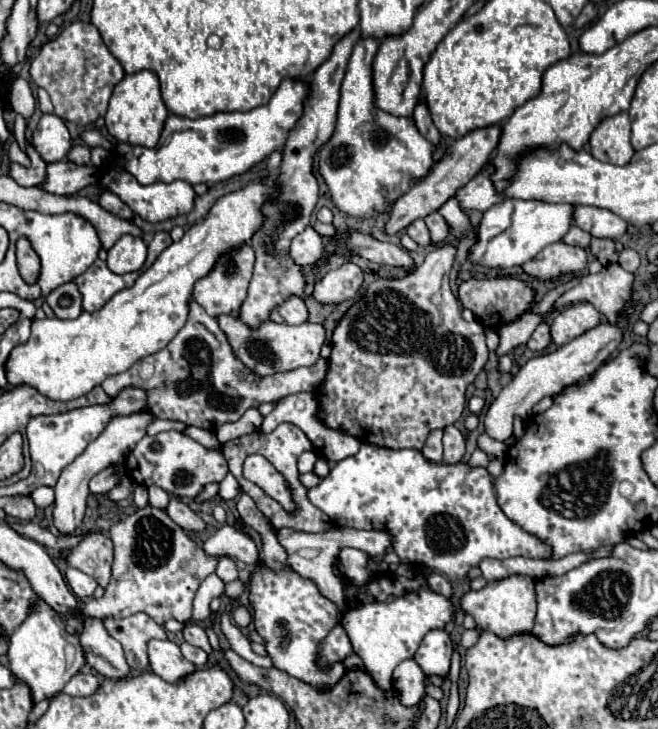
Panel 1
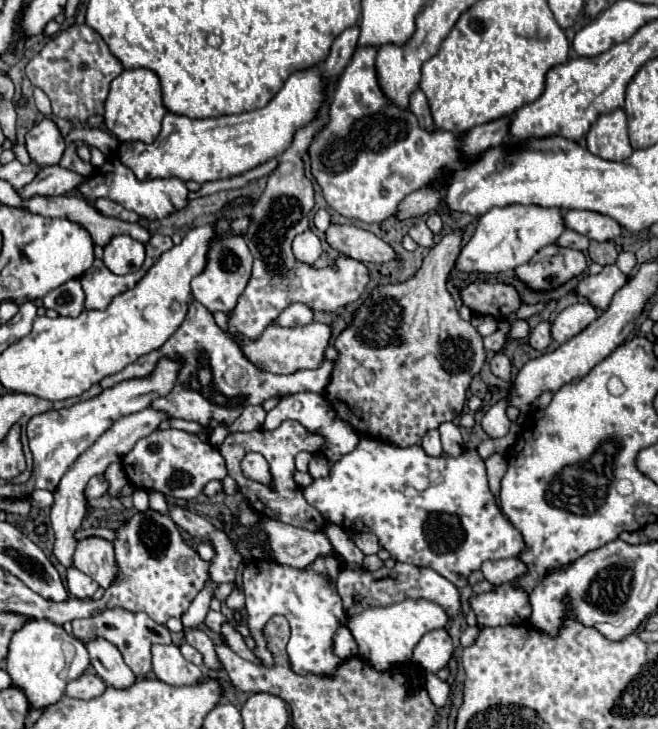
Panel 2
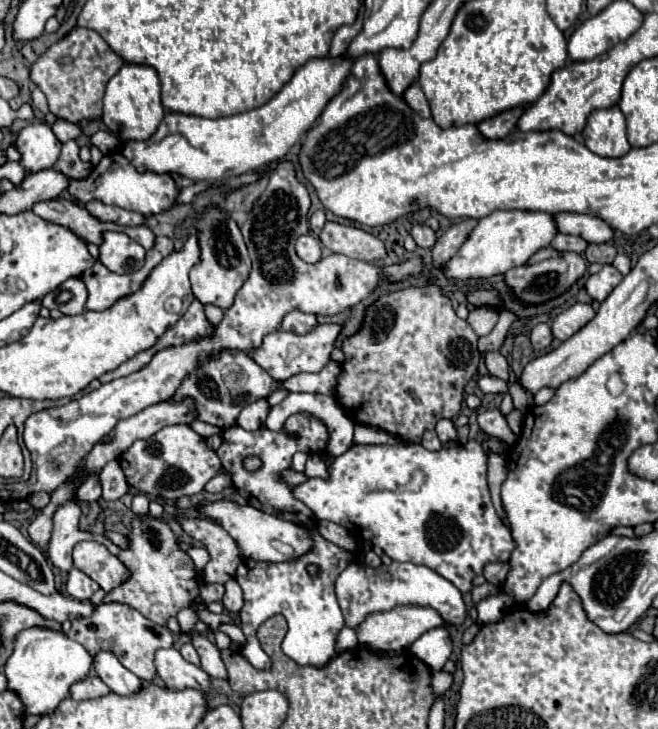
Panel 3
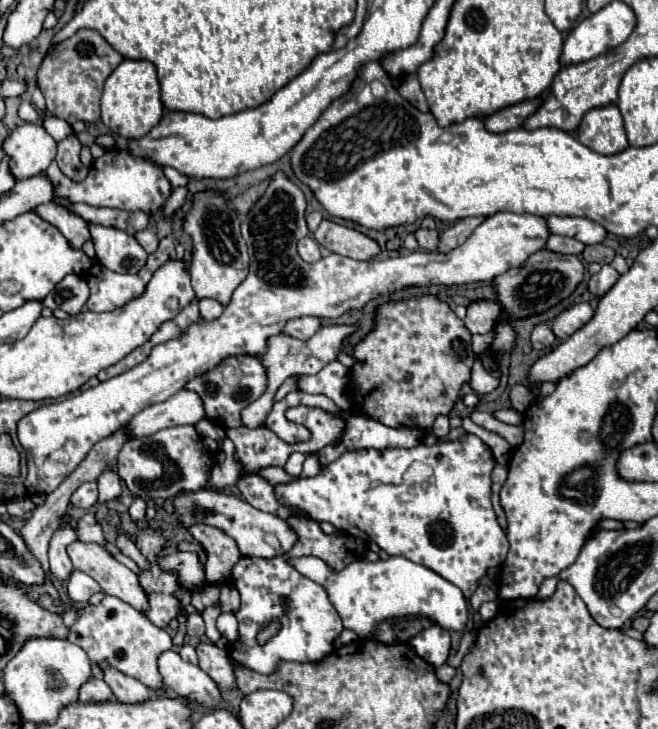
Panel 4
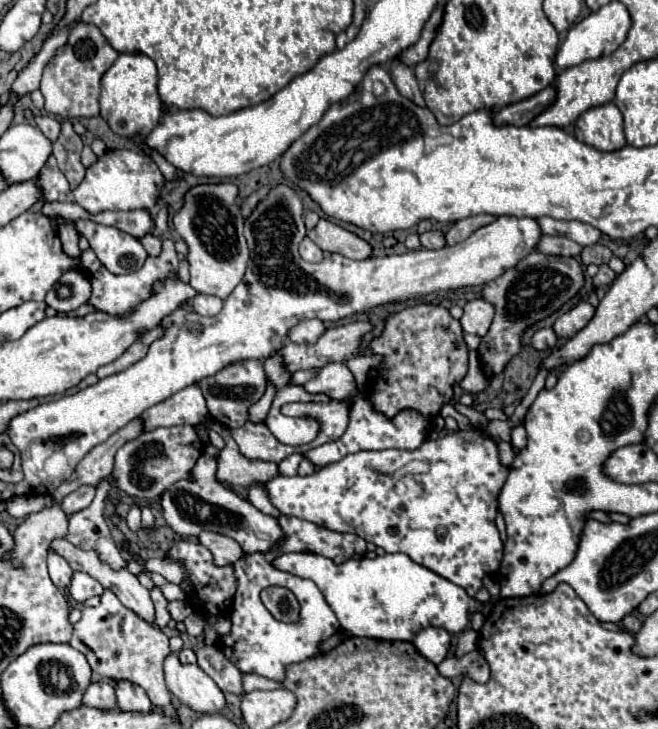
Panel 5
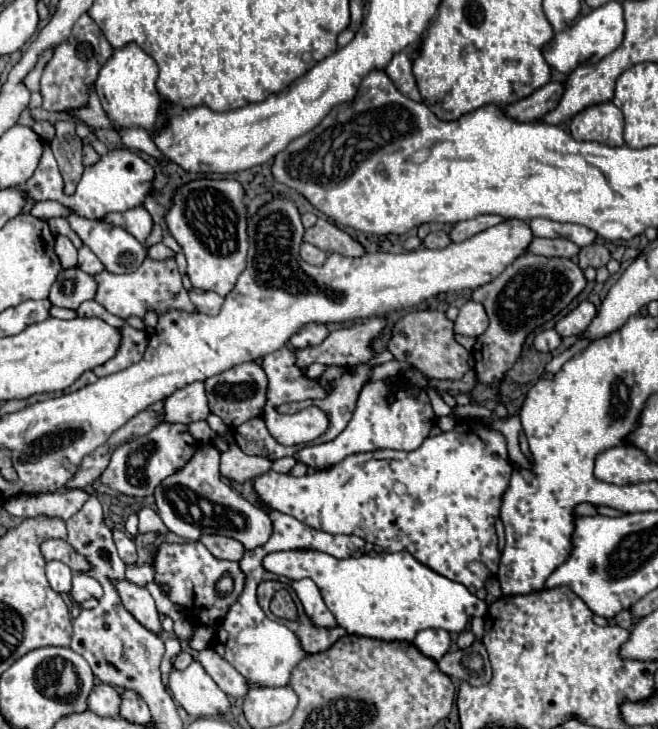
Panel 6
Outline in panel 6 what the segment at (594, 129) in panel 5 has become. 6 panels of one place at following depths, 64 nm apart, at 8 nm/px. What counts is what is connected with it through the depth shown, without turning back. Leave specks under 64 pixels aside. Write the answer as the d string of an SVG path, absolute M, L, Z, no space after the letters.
M612 102L590 106L576 114L570 122L570 134L574 140L600 142L606 146L624 146L622 130L622 112Z

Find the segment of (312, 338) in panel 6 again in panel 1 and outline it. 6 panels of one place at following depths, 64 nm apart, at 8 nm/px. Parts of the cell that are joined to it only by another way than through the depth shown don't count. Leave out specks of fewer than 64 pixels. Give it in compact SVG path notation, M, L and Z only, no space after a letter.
M288 296L270 314L270 320L280 324L302 324L306 322L306 318L308 318L308 310L304 306L304 300L298 296Z

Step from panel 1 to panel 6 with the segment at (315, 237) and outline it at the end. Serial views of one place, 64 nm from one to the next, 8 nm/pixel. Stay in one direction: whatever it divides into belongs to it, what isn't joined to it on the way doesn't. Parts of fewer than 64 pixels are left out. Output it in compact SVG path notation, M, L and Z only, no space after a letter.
M302 242L300 246L300 256L308 262L308 264L314 264L314 266L320 266L324 260L326 260L326 252L322 252L320 248L308 244L308 242Z

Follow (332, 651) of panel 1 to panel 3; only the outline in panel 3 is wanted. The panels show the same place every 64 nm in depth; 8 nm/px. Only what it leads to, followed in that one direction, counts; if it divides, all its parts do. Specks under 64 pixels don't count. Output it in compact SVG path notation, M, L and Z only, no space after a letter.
M342 628L338 638L336 638L336 652L342 654L346 650L354 650L358 646L358 638L356 638L356 632L352 628Z

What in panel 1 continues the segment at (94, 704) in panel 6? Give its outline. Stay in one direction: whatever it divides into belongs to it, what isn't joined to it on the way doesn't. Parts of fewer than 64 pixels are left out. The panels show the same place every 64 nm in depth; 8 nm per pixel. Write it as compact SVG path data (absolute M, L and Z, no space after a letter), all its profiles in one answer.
M78 672L66 686L64 686L64 694L70 696L90 696L96 688L100 686L98 676L92 672Z

